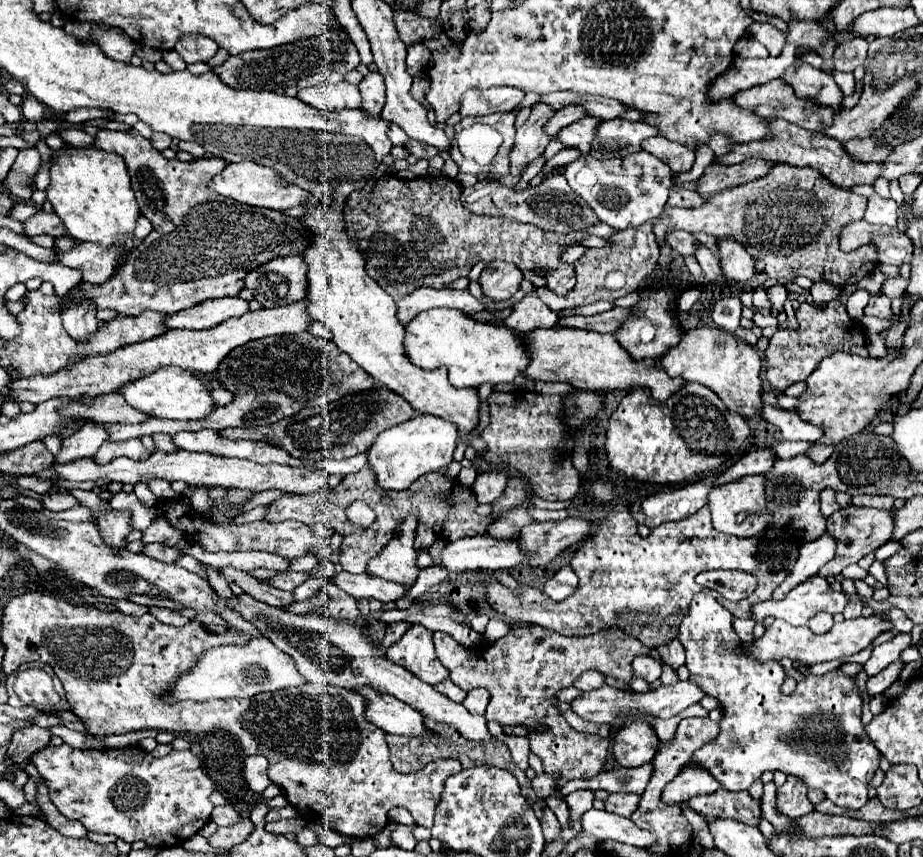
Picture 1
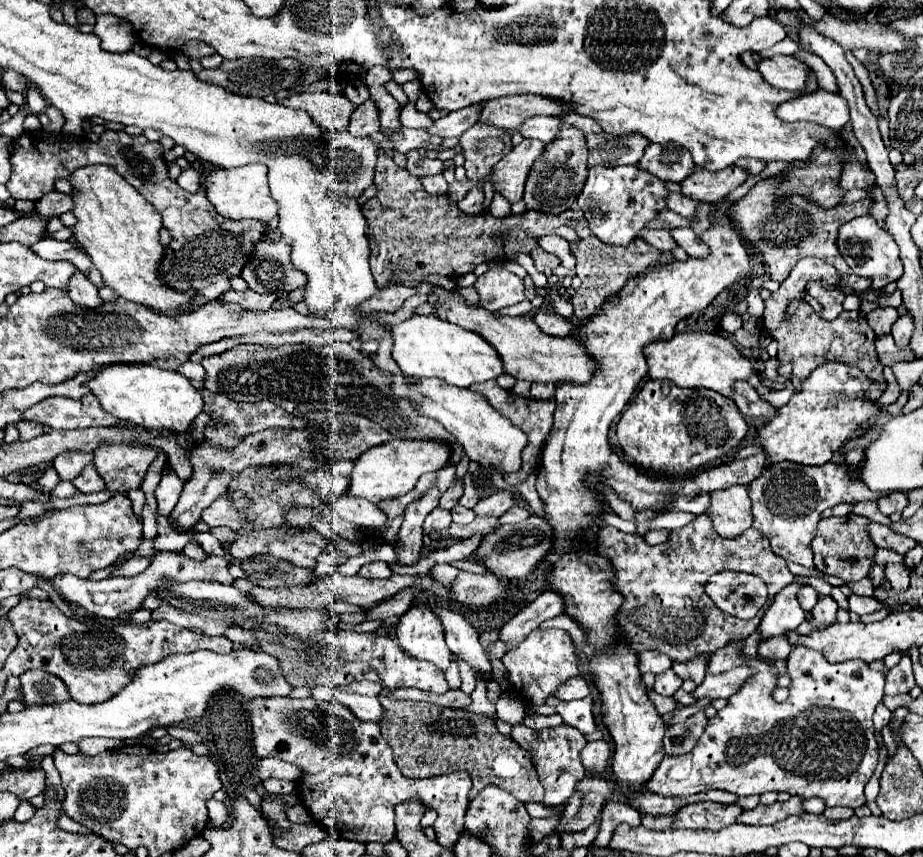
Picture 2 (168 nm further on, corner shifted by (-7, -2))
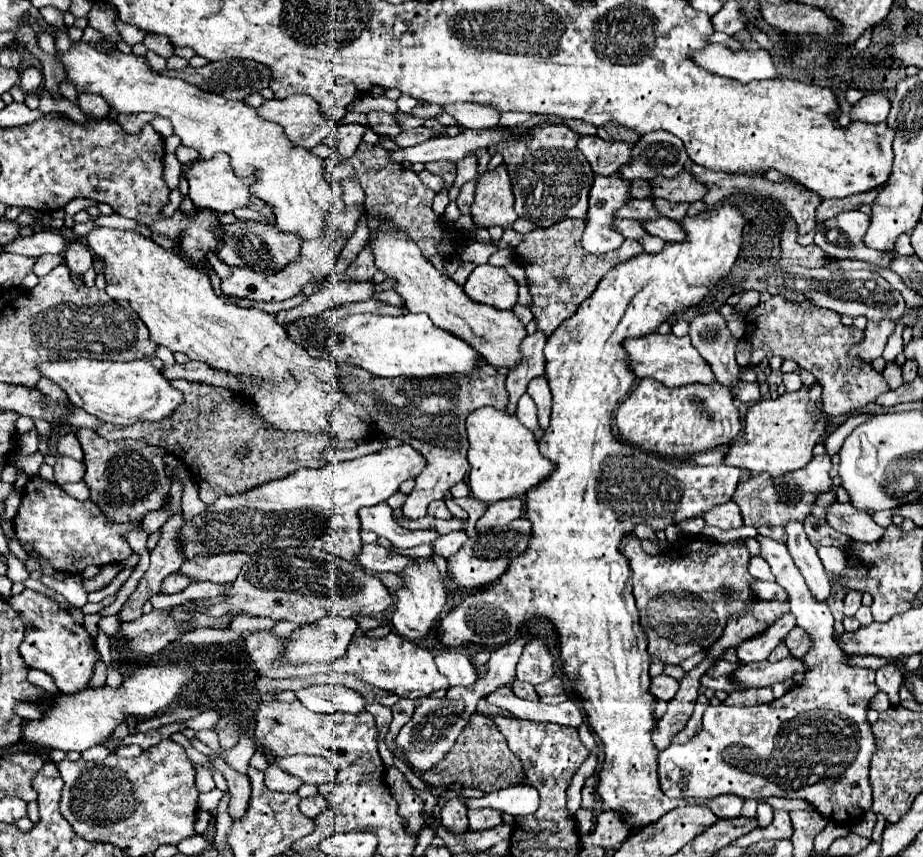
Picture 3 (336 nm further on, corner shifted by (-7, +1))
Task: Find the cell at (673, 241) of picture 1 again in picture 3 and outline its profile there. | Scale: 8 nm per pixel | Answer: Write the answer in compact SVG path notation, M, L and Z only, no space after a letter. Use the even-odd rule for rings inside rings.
M614 219L612 229L622 233L624 237L630 237L630 239L640 239L642 235L646 235L644 227L638 221L632 221L632 219Z

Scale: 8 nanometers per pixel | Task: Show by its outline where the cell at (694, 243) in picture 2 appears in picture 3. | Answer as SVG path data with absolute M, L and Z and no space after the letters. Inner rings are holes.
M658 217L654 221L640 221L644 229L648 229L650 235L660 237L664 241L682 241L684 239L684 231L680 231L678 223L666 217Z

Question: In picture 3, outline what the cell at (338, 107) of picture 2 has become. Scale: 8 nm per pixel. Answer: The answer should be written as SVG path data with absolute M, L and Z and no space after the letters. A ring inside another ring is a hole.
M308 95L288 97L284 101L270 99L264 101L264 105L256 111L262 119L282 125L290 143L304 149L312 149L314 145L322 143L324 137L336 129L336 123L324 119L320 107Z

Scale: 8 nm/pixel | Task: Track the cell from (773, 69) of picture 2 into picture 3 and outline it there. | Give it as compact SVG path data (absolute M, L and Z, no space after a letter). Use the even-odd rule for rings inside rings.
M712 43L706 45L702 51L692 53L690 59L710 73L716 73L720 77L730 77L742 83L776 77L774 63L768 51L764 49L732 51L728 43Z

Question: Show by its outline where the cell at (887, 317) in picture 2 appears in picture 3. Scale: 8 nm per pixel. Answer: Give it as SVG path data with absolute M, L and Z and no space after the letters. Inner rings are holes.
M870 321L868 327L864 329L864 339L860 343L856 343L850 351L852 357L856 357L858 361L864 363L872 363L874 359L878 359L886 347L888 335L894 331L894 321Z

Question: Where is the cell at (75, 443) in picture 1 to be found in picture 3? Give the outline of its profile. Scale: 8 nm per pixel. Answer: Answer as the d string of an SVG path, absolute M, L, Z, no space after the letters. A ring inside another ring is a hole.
M58 457L58 463L54 465L54 481L58 485L66 483L78 483L82 481L84 465L80 461L74 461L70 457Z

